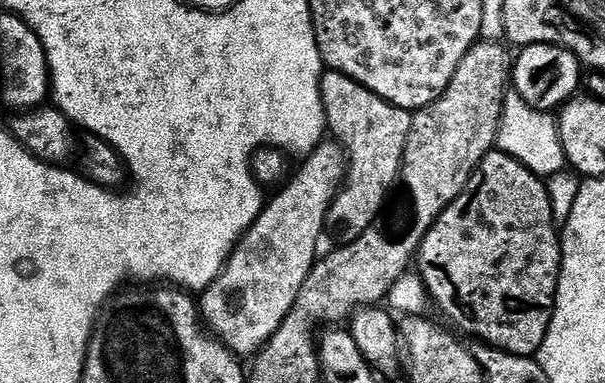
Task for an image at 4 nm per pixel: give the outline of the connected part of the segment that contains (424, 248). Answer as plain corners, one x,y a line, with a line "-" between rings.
491,150
479,163
475,176
467,182
467,188
444,209
441,217
435,220
426,235
422,236
417,252
417,271
423,276
423,284
431,294
434,306
436,308
439,306
465,334
479,339
475,341
488,347
496,347
499,351
507,351
511,355
534,356
545,341
545,335
551,324
551,314
555,312
559,271
563,268
563,245
560,228
558,226
555,228
555,207
551,204
551,195
543,183
546,182
540,176
534,175
528,167
521,165
521,161
509,157
504,151

